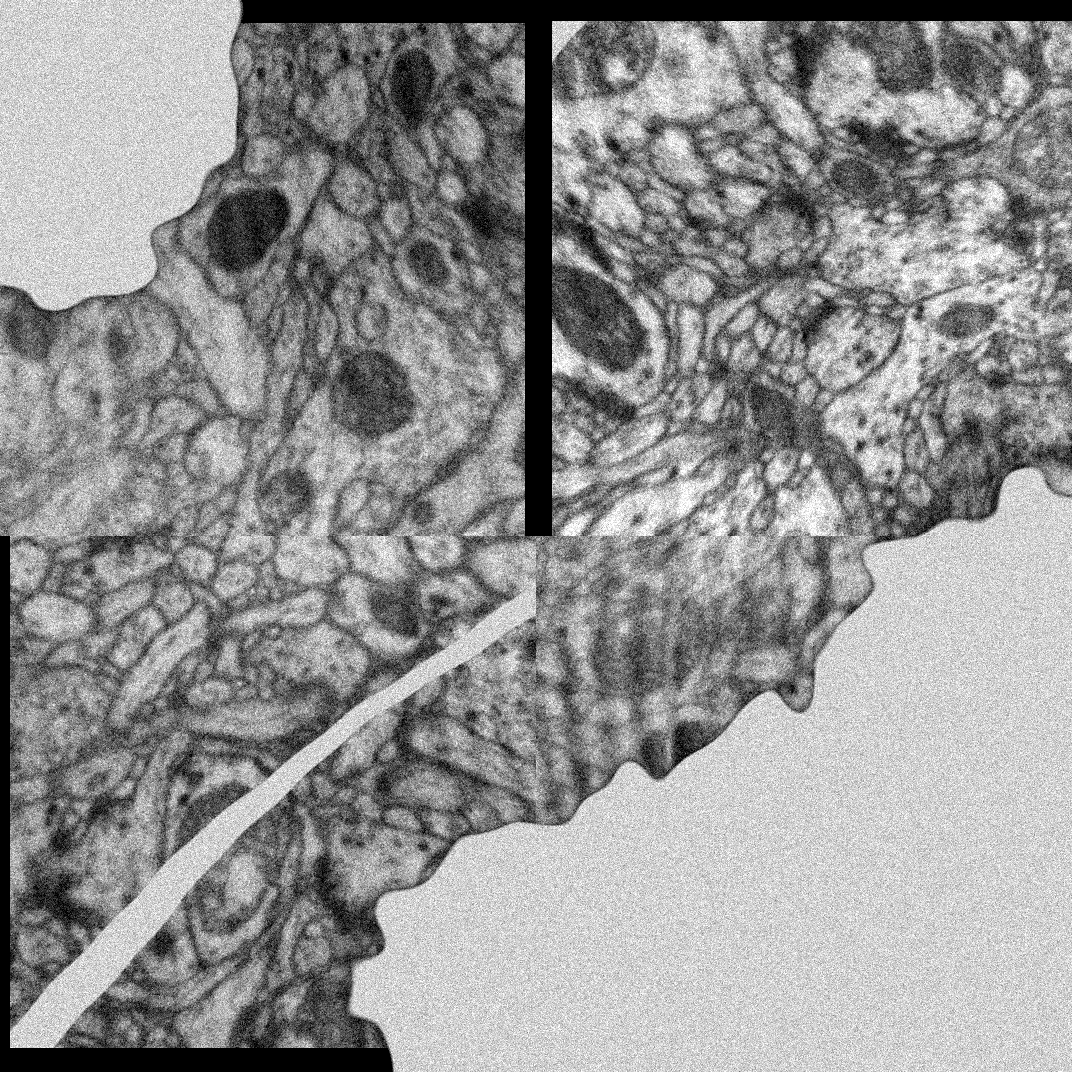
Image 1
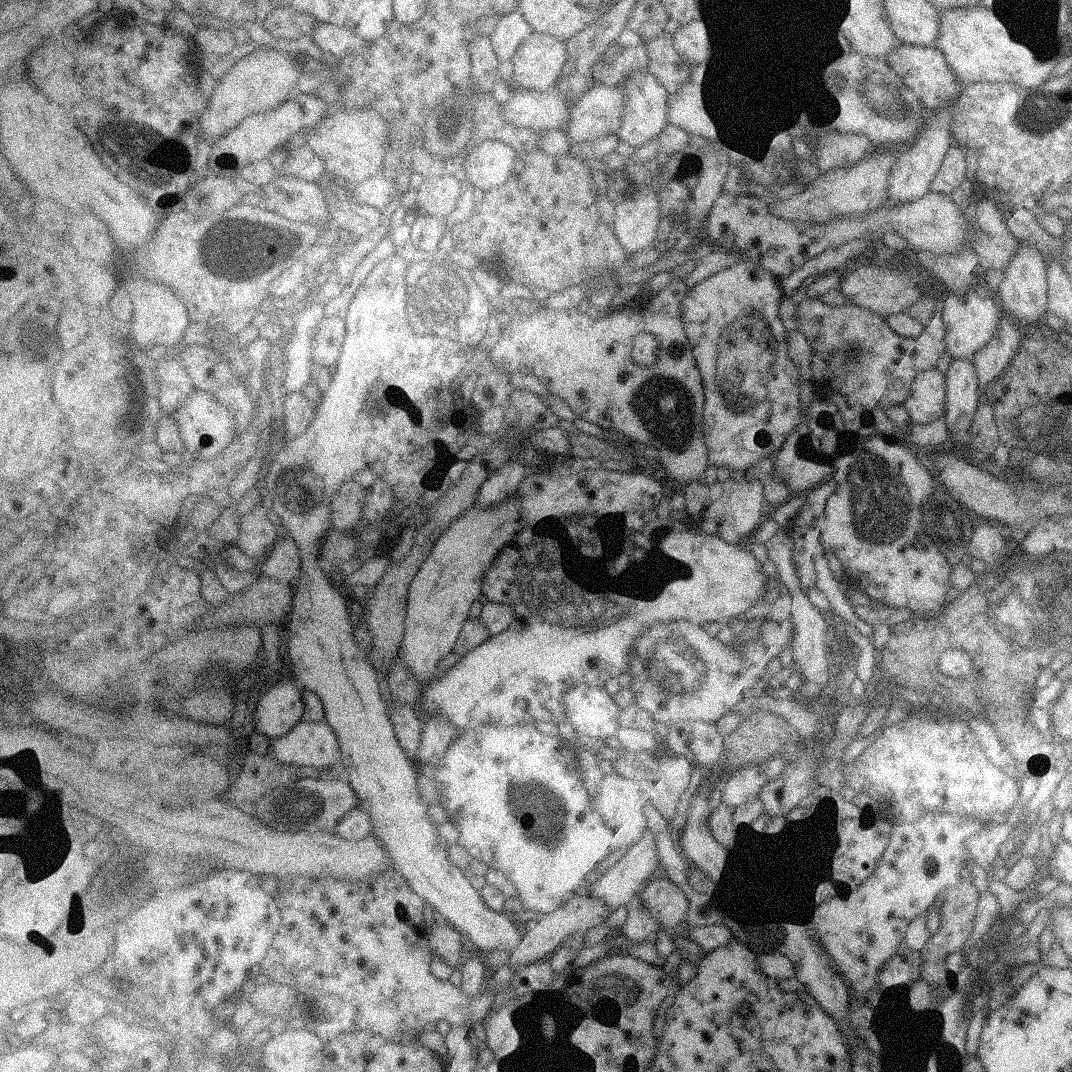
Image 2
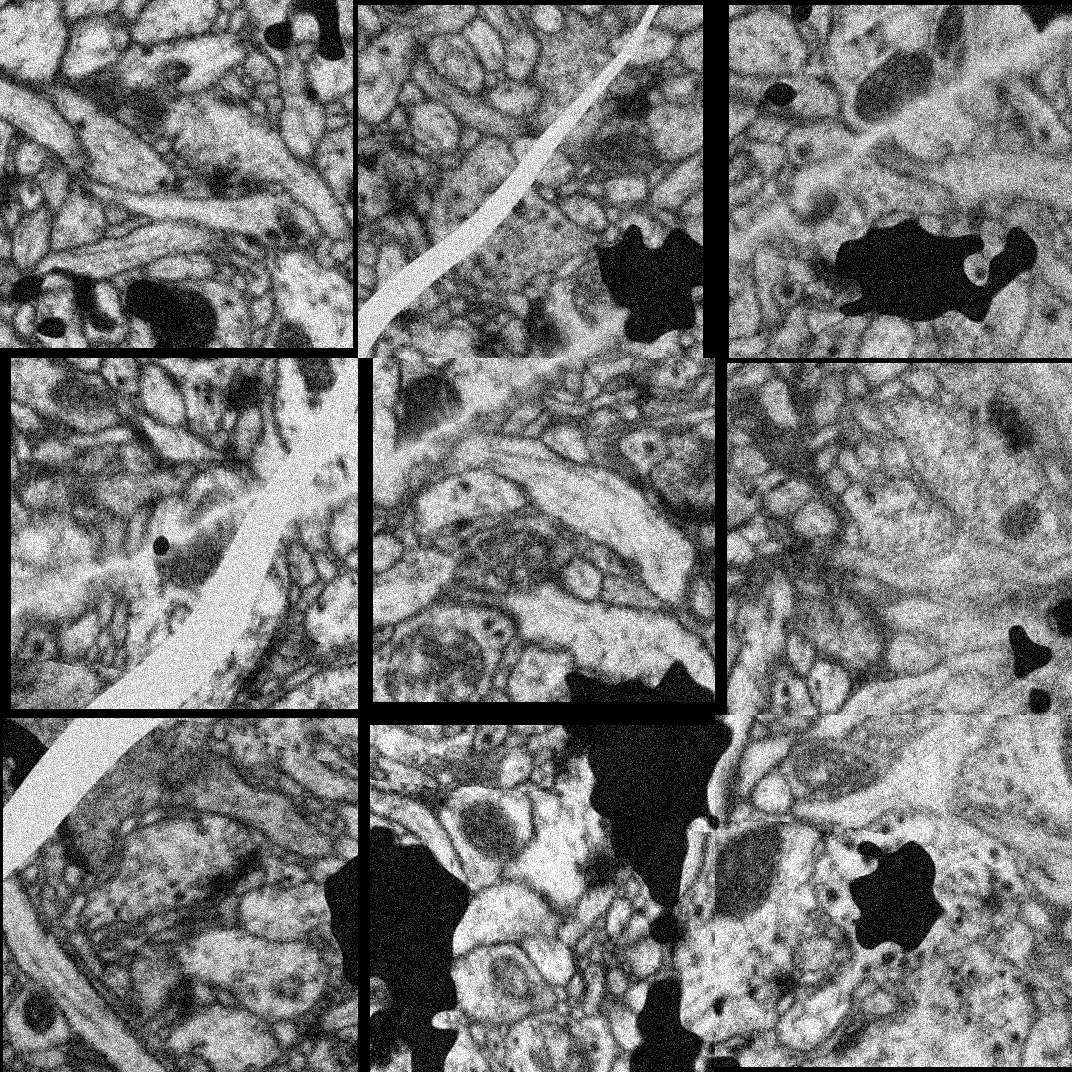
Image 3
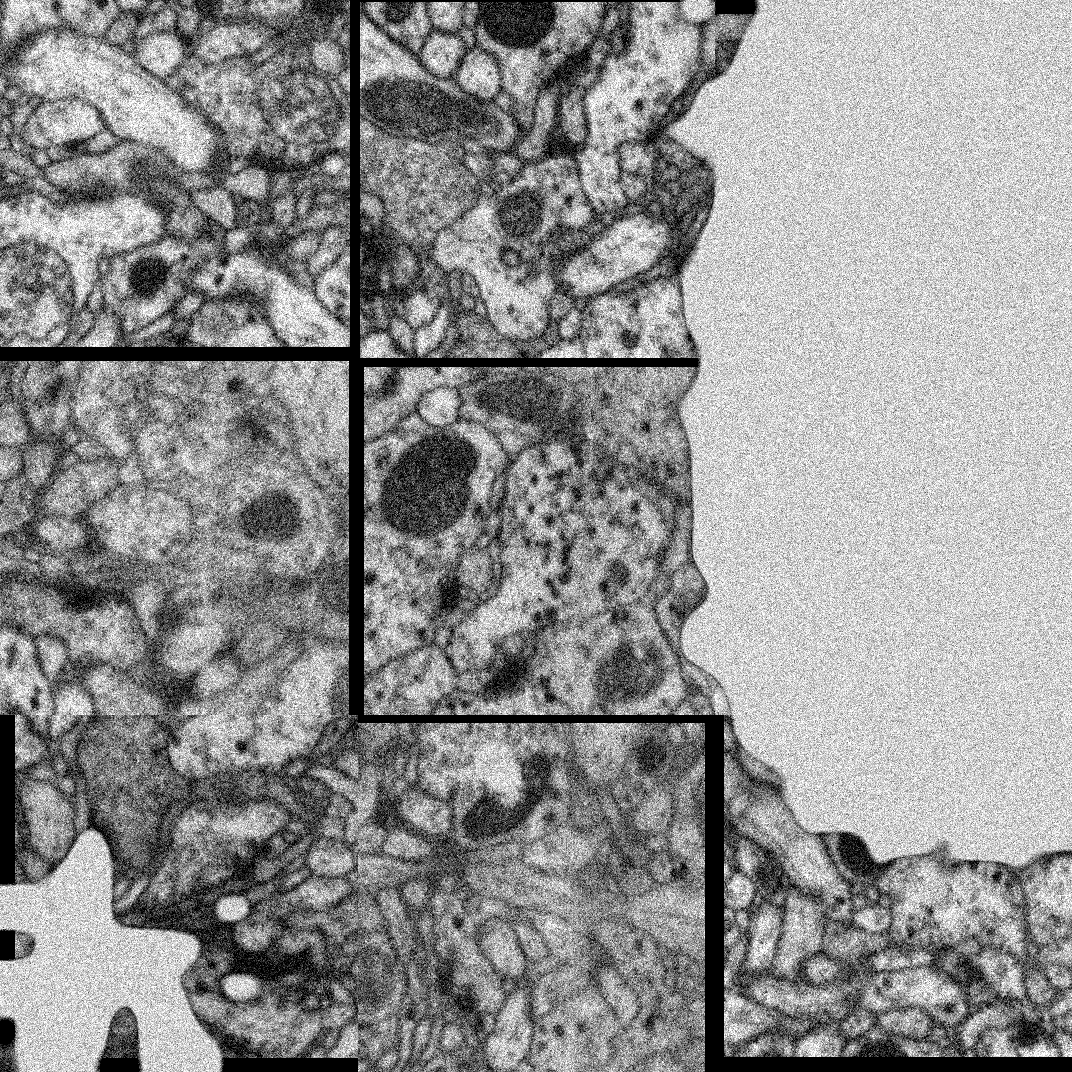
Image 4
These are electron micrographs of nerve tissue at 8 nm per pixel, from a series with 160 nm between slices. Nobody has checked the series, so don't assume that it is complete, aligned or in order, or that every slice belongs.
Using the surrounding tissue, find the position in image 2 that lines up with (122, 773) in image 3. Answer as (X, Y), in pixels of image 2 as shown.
(975, 667)

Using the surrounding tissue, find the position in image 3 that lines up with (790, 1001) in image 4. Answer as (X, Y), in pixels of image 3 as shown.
(75, 243)

